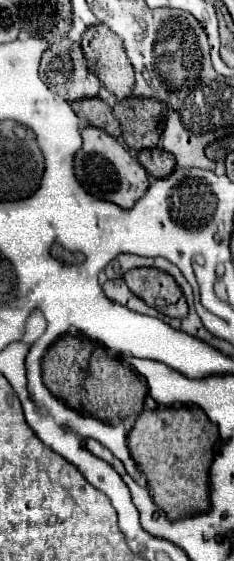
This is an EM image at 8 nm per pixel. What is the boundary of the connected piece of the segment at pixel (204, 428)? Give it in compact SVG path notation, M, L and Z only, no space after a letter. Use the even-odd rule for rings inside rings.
M195 405L181 409L163 407L163 425L159 409L145 409L137 417L137 423L129 433L129 451L137 467L147 477L153 501L169 519L177 521L209 511L209 467L213 463L213 445L217 437L217 425L211 423L209 417Z

